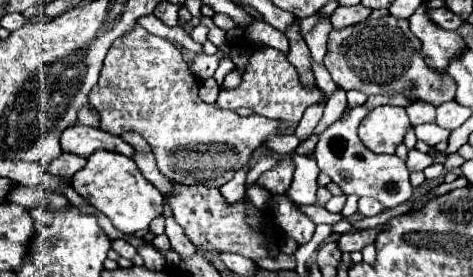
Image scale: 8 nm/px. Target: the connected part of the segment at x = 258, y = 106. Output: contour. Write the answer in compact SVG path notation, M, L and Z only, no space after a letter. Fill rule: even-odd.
M258 47L250 55L242 83L236 89L228 89L228 91L222 89L216 105L220 109L232 109L232 111L238 107L250 107L258 115L280 121L278 131L282 131L282 135L290 135L296 131L306 107L314 105L314 103L322 103L324 99L326 97L320 95L318 89L304 87L300 83L296 67L286 59L286 55L282 51L272 49L272 47Z

